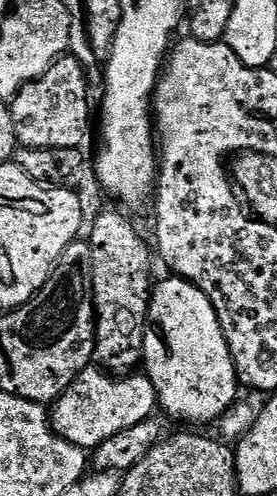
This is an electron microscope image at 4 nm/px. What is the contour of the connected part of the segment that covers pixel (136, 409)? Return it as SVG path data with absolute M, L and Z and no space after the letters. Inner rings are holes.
M88 367L53 402L49 419L57 436L93 451L104 439L112 439L112 435L120 435L120 431L128 431L128 427L136 427L136 423L155 416L158 408L158 396L145 372L111 375L101 368Z

